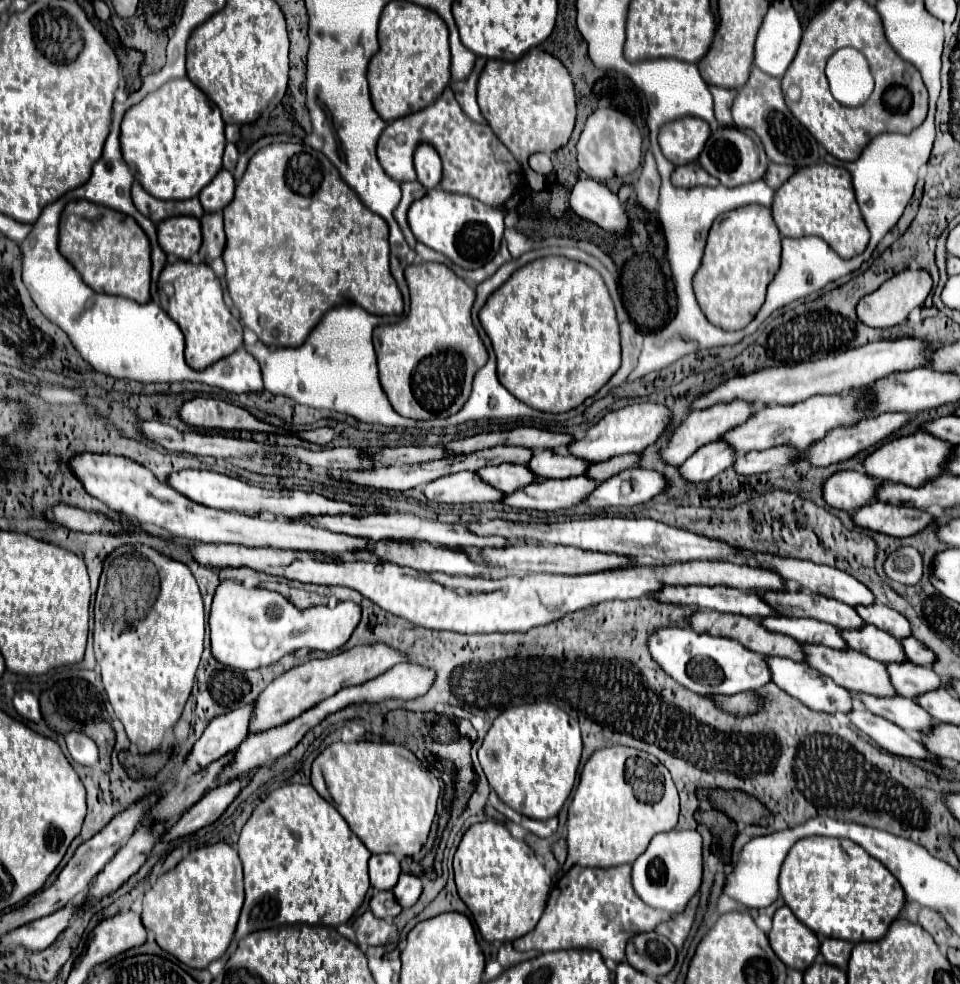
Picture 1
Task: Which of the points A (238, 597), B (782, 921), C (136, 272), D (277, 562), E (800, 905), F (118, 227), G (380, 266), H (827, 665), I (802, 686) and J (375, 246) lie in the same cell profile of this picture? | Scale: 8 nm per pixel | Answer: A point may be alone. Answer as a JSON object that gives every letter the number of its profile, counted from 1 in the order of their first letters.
{"A":1,"B":2,"C":3,"D":4,"E":5,"F":3,"G":6,"H":7,"I":8,"J":6}

